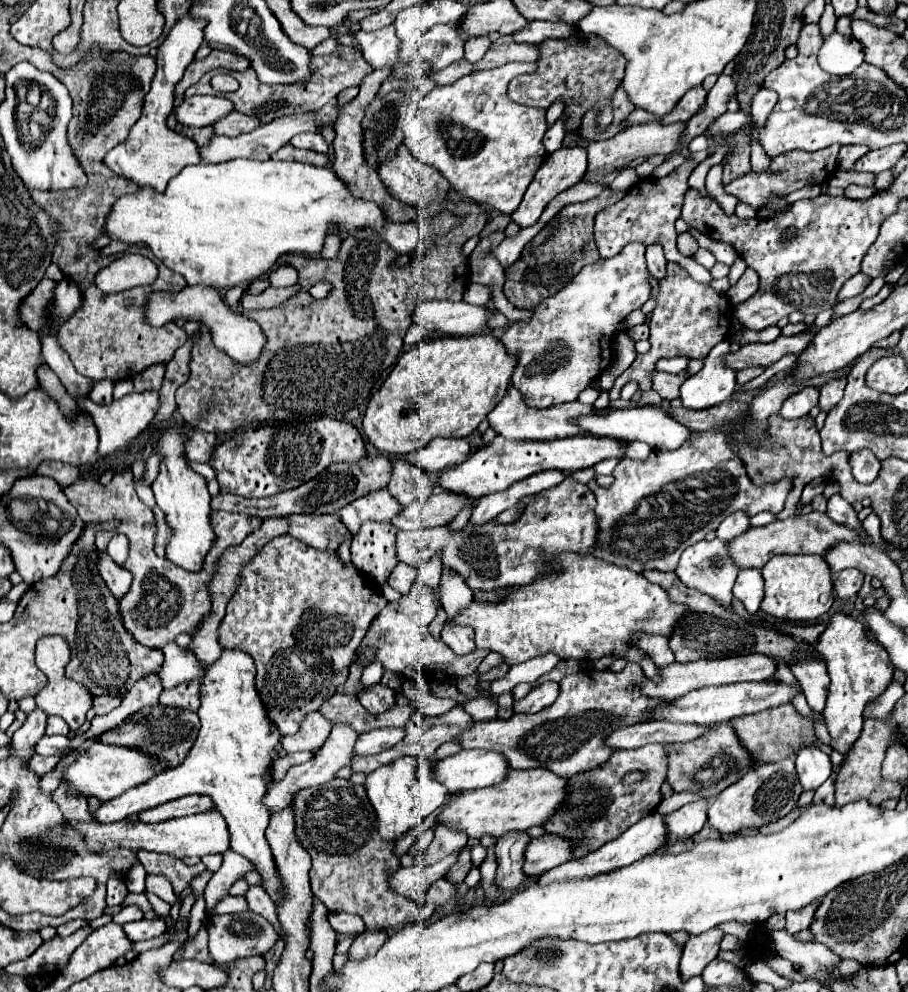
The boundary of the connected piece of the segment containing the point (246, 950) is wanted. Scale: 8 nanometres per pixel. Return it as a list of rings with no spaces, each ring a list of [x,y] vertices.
[[[254,912],[212,916],[208,920],[208,936],[210,936],[210,954],[218,964],[232,964],[248,956],[264,956],[270,948],[274,948],[276,940],[280,938],[276,928],[268,920]]]

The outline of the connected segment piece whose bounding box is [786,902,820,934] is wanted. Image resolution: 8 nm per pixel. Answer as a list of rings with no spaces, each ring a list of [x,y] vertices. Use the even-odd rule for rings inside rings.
[[[812,902],[810,906],[804,906],[802,910],[796,910],[796,912],[790,910],[790,914],[786,914],[786,930],[790,934],[796,934],[800,930],[806,930],[810,926],[810,922],[812,922],[812,916],[814,916],[818,904],[820,902]]]

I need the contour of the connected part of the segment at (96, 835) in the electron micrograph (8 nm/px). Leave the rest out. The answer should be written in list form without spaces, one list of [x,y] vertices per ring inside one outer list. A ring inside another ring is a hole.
[[[210,810],[194,816],[164,820],[158,824],[144,824],[138,820],[120,820],[112,824],[94,824],[94,822],[70,822],[70,828],[86,836],[86,848],[92,854],[102,854],[112,848],[130,848],[132,852],[148,850],[158,854],[168,854],[174,858],[186,856],[206,856],[206,854],[224,854],[228,850],[228,830],[220,812]]]

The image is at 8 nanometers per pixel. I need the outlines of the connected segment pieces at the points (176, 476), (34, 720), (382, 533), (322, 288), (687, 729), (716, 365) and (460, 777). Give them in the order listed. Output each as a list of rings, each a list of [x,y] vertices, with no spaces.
[[[180,424],[174,430],[164,430],[162,438],[158,440],[158,452],[164,456],[160,464],[160,474],[152,484],[156,502],[160,510],[166,514],[166,524],[172,530],[172,536],[166,544],[166,558],[172,560],[176,566],[200,572],[204,566],[204,558],[214,544],[214,530],[210,526],[210,494],[206,490],[206,480],[188,470],[186,450],[184,450],[184,436],[180,434]]]
[[[40,708],[26,714],[24,724],[12,736],[12,754],[18,754],[22,758],[34,756],[34,742],[38,742],[44,736],[46,718],[48,716]]]
[[[364,522],[358,530],[358,534],[352,537],[350,553],[354,566],[362,570],[364,574],[372,576],[378,584],[386,584],[390,572],[396,568],[398,558],[396,558],[396,528],[388,526],[386,522]]]
[[[322,280],[322,282],[314,284],[314,286],[308,290],[308,293],[313,298],[316,298],[316,300],[322,300],[322,298],[326,298],[326,296],[330,294],[330,290],[332,290],[332,284],[326,282],[326,280]]]
[[[642,722],[634,726],[626,726],[622,730],[614,730],[606,738],[608,748],[624,750],[624,748],[640,748],[646,744],[674,744],[674,742],[690,742],[704,734],[708,726],[678,726],[670,722]]]
[[[728,340],[718,342],[710,350],[704,368],[682,384],[680,398],[684,408],[704,410],[728,400],[736,392],[736,372],[722,364],[722,358],[726,356],[728,350],[730,350]]]
[[[460,750],[432,764],[432,778],[448,788],[448,792],[486,788],[502,782],[510,768],[502,754],[488,750]]]

